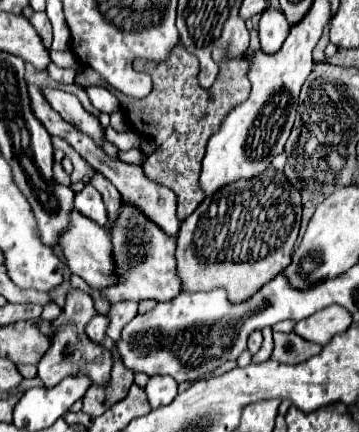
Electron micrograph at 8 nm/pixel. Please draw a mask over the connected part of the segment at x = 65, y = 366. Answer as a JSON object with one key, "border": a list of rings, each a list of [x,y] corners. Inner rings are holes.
{"border":[[[73,288],[67,296],[65,310],[53,322],[53,328],[55,328],[55,336],[51,338],[53,344],[51,344],[49,352],[37,364],[37,368],[39,368],[37,376],[43,380],[45,388],[57,386],[65,376],[71,376],[71,374],[87,374],[93,384],[107,384],[109,382],[109,372],[111,372],[111,364],[113,364],[111,362],[111,352],[101,348],[99,344],[93,344],[85,336],[85,324],[93,316],[95,316],[95,308],[93,308],[91,296],[87,296],[85,292]]]}

